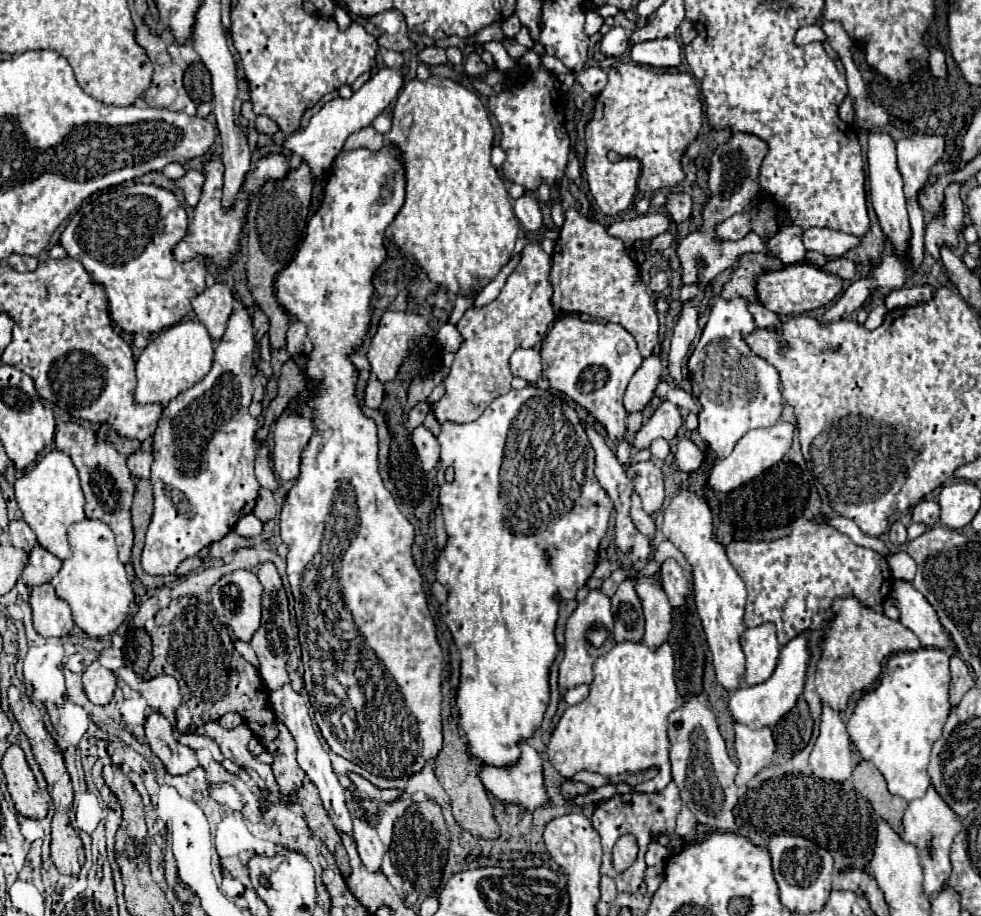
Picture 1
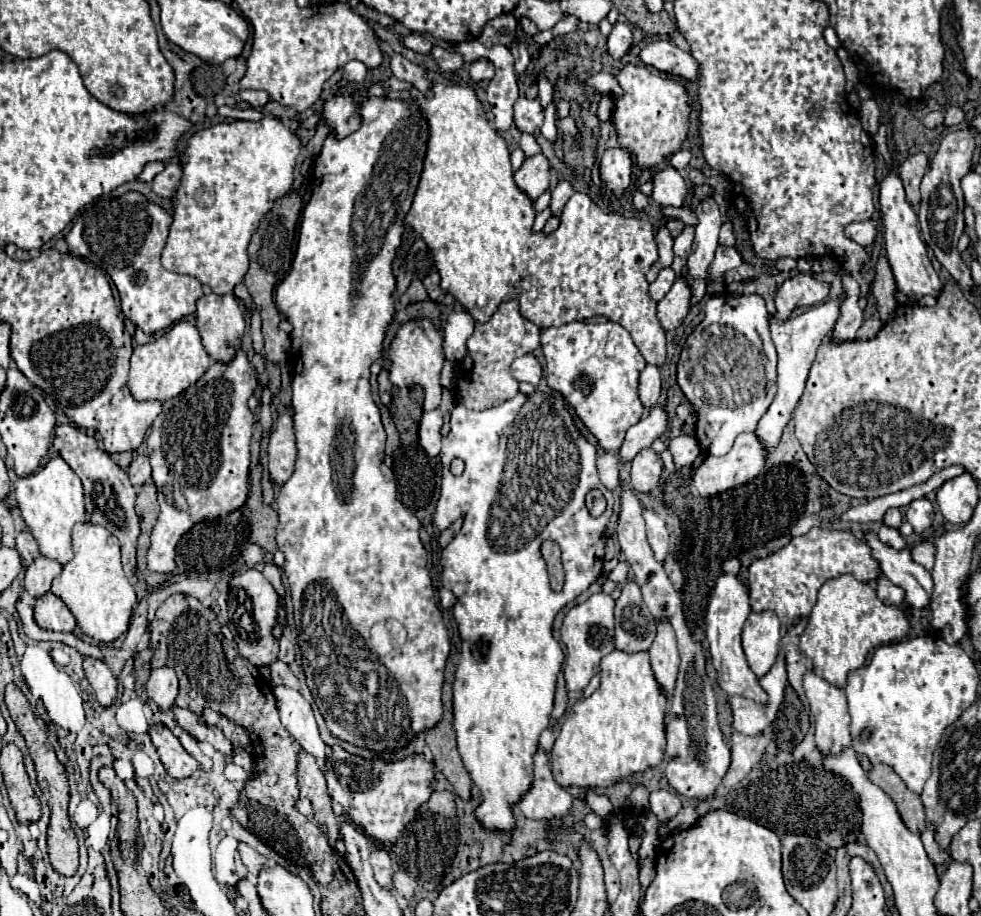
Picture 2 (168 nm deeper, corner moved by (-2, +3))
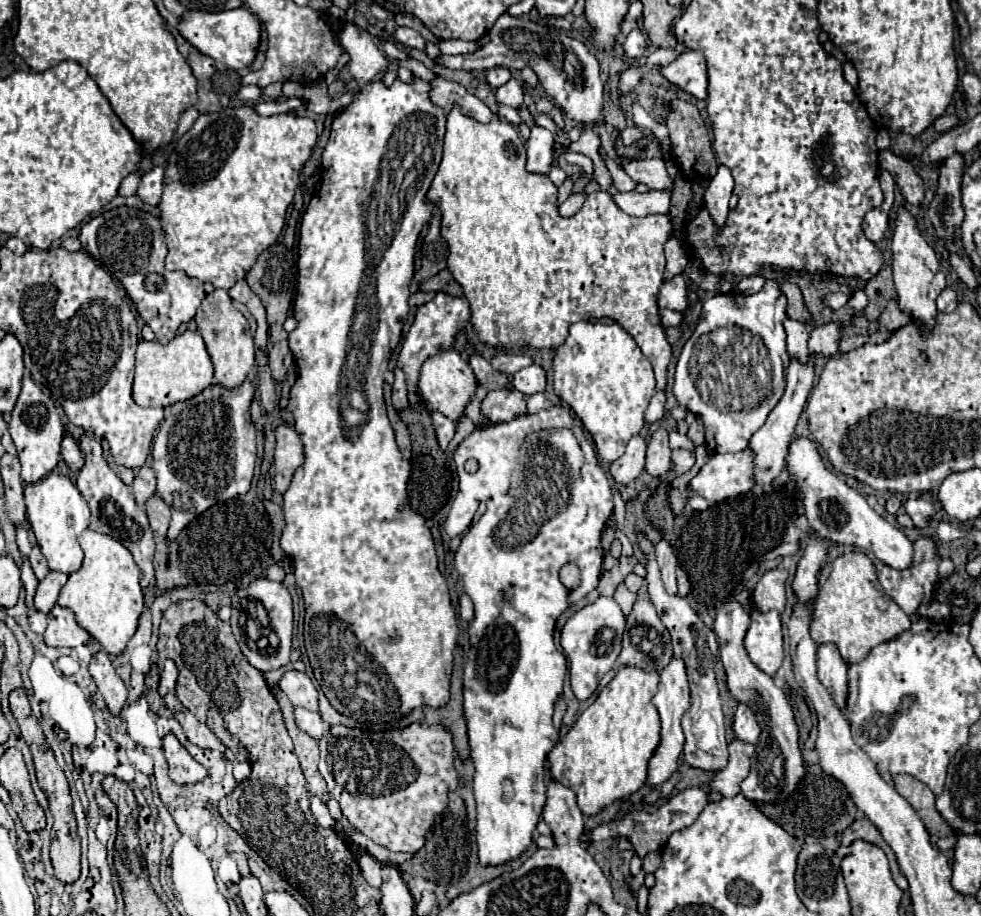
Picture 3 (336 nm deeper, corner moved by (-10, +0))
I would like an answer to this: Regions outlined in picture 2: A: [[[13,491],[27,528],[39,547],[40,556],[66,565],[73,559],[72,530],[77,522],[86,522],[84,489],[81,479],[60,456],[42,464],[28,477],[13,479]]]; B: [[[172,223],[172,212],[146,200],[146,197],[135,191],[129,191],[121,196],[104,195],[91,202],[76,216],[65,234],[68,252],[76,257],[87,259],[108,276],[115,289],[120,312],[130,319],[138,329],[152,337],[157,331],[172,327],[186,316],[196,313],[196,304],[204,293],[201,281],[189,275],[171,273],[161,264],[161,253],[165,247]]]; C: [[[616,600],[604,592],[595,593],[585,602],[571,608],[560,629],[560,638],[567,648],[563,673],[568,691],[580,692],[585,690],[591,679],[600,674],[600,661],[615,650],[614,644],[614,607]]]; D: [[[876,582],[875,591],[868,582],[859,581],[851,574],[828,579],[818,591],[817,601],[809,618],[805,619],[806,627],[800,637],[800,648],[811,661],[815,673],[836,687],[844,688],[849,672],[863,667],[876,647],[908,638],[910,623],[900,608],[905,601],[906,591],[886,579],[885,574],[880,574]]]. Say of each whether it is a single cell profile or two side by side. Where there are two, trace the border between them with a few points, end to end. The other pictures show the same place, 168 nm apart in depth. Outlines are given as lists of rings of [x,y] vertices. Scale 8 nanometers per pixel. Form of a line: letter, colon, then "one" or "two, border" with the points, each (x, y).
A: one
B: one
C: one
D: two, border (876, 591), (876, 596), (880, 600), (899, 608)

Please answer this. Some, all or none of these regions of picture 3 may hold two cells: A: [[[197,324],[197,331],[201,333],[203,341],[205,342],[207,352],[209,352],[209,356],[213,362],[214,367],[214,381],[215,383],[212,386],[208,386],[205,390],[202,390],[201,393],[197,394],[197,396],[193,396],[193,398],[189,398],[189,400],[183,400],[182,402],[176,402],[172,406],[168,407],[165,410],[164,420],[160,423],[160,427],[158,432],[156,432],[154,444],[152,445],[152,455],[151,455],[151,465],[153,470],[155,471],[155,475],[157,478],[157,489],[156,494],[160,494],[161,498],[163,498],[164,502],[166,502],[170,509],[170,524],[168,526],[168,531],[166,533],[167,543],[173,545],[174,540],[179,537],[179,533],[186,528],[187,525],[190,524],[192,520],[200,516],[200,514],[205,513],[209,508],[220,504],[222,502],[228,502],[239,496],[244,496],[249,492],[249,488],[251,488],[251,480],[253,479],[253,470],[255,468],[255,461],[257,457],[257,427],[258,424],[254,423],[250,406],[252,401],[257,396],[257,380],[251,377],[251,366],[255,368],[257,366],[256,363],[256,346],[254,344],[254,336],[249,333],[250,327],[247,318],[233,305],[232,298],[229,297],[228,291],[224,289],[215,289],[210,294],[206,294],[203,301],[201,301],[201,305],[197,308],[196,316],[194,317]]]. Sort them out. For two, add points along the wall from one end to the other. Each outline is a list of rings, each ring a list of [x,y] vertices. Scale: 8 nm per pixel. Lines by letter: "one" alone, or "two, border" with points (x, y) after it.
A: two, border (250, 377), (248, 376), (240, 384), (232, 387), (215, 382)

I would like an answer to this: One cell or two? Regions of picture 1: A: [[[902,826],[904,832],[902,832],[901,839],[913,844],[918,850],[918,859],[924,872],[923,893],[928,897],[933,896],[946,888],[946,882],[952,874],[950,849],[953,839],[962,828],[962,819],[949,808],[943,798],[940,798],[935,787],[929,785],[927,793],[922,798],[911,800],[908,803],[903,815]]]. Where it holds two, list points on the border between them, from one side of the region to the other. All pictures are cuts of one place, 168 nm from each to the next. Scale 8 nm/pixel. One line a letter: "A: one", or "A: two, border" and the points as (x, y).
A: one

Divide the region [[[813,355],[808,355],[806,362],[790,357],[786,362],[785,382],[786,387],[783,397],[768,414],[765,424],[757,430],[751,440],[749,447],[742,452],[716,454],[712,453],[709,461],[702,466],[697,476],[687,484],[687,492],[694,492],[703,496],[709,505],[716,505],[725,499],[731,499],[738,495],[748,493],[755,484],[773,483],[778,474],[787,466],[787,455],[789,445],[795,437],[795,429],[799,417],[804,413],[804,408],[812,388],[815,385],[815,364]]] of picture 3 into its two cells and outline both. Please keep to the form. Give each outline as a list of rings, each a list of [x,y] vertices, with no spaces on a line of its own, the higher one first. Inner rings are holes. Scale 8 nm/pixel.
[[[808,355],[806,362],[801,362],[792,357],[787,360],[785,369],[786,387],[783,397],[779,400],[777,406],[773,407],[771,413],[768,414],[765,424],[749,440],[748,448],[752,448],[755,453],[755,478],[757,484],[773,483],[777,475],[787,466],[789,445],[791,445],[795,437],[799,417],[804,413],[808,397],[816,381],[815,364],[813,364],[814,361],[811,358],[813,358],[813,355]]]
[[[752,448],[736,453],[712,453],[708,460],[686,489],[703,496],[711,506],[748,493],[757,484]]]

